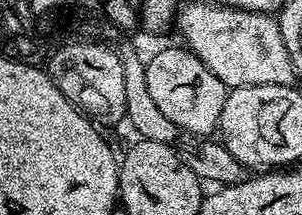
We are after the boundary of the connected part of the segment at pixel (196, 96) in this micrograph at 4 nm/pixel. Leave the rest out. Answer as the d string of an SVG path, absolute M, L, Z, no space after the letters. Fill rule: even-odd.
M162 49L154 58L149 58L146 61L146 86L156 107L160 107L160 111L164 111L179 129L203 135L213 134L218 129L228 87L216 79L216 75L212 75L206 64L189 49Z

